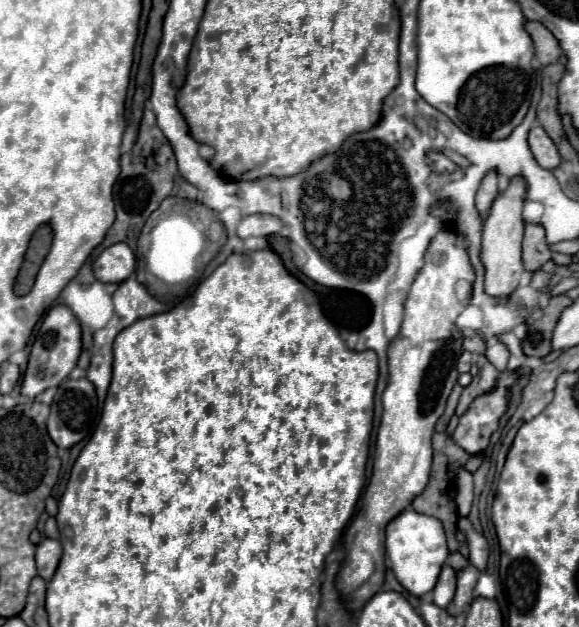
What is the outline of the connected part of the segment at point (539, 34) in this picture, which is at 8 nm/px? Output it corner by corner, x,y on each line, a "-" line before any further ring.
525,22
525,30
535,44
535,60
541,66
553,64
561,56
561,48
555,36
541,22

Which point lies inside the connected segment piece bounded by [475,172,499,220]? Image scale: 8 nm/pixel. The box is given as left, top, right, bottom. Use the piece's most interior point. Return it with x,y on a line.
487,193

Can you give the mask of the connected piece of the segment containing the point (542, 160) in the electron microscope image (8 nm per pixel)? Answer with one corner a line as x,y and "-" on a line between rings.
533,124
531,126
527,142
529,142
529,148
531,148
535,160
539,162
539,166
543,166
547,170
553,170
555,166
559,166
561,156
557,152
553,140
545,134
545,130
539,124

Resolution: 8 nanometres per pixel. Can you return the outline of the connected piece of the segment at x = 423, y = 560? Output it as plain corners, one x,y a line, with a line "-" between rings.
413,508
403,510
397,518
393,518
387,524
385,554
391,560
391,570
399,580
399,584
413,596
423,596
425,592
433,590
437,576
441,572
441,566
449,556
443,524
433,516
415,512

